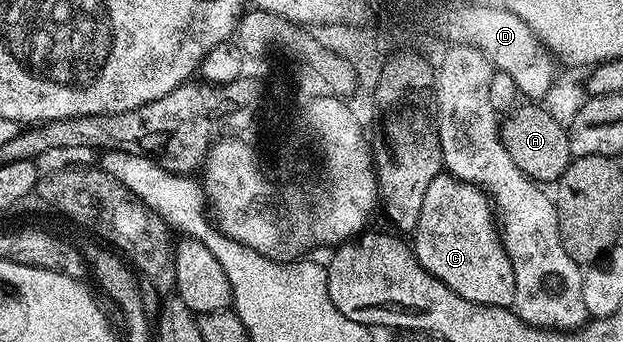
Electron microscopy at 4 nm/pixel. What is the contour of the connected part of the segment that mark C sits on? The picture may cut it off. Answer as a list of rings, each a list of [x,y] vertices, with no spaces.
[[[449,173],[437,175],[424,193],[420,215],[412,232],[414,256],[428,273],[444,281],[465,300],[493,307],[513,306],[515,273],[496,226],[491,200],[481,187]]]

